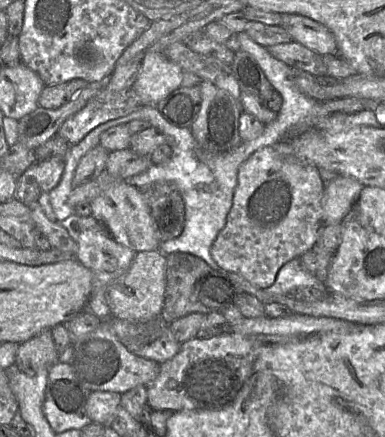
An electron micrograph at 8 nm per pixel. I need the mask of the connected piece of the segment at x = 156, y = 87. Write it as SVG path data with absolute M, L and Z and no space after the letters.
M163 52L145 55L132 90L143 106L156 106L180 87L184 71Z

